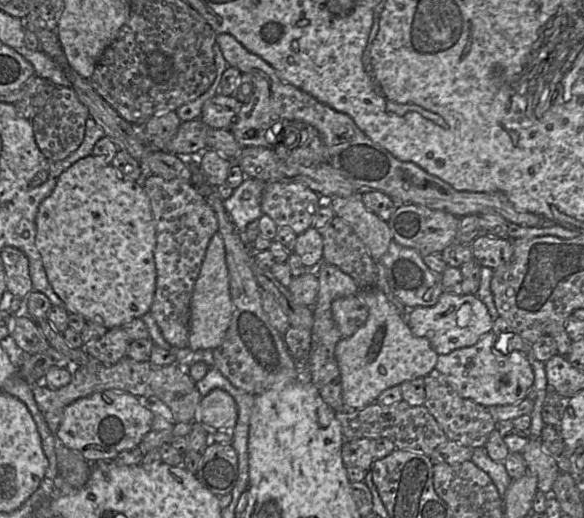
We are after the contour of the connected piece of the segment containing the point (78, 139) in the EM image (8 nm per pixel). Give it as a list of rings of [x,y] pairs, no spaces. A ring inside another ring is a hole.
[[[57,87],[44,108],[30,120],[41,153],[51,161],[61,161],[70,156],[83,142],[88,118],[89,111],[75,91],[71,87]]]

